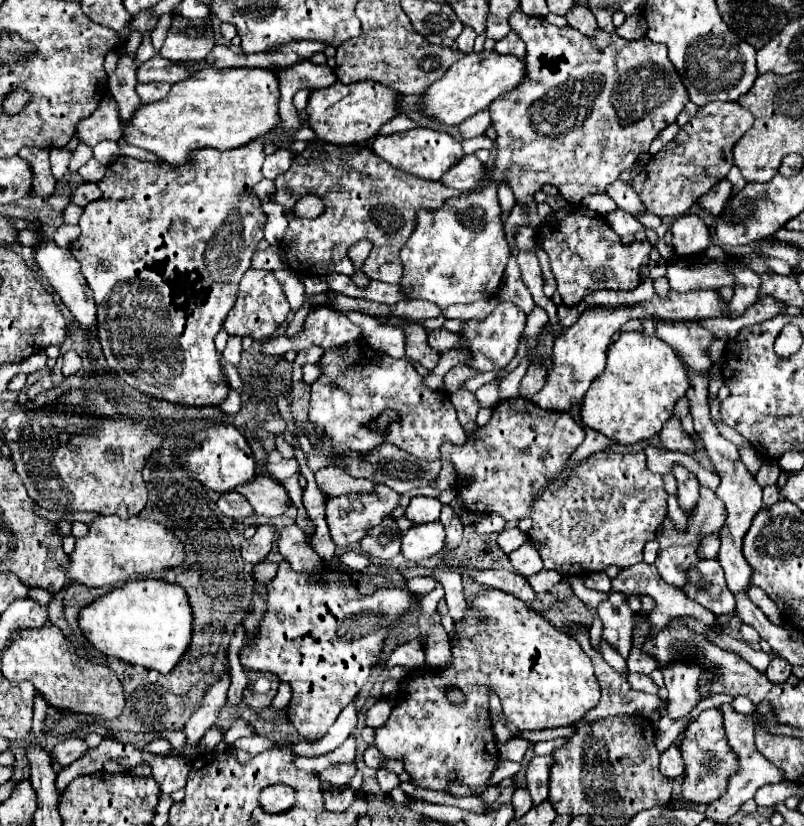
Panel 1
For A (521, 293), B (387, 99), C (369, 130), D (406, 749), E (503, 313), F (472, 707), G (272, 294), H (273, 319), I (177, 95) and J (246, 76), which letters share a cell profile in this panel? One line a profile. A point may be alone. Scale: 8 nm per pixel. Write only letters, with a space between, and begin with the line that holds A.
A
B C
D F
E
G H
I J

